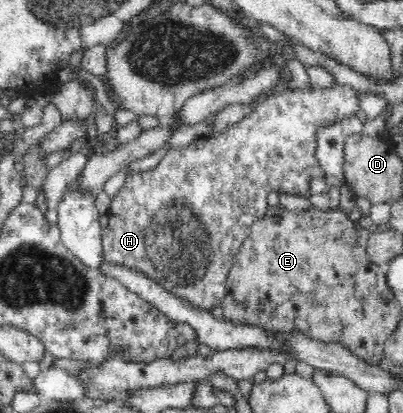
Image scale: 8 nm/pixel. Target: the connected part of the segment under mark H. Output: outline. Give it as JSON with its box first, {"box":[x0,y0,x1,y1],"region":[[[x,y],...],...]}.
{"box":[102,84,359,311],"region":[[[334,84],[331,88],[294,88],[291,90],[287,86],[280,85],[273,91],[259,99],[257,106],[254,107],[242,120],[235,122],[232,126],[228,125],[225,129],[213,133],[210,136],[198,137],[188,142],[186,148],[170,149],[166,156],[160,160],[160,164],[152,171],[136,172],[129,175],[124,180],[124,185],[116,192],[116,196],[111,200],[111,206],[107,213],[108,225],[102,229],[102,245],[104,245],[105,263],[109,266],[123,266],[131,268],[134,272],[143,274],[150,282],[157,284],[162,290],[174,294],[178,299],[186,300],[199,308],[212,311],[214,308],[223,306],[226,298],[225,280],[233,263],[237,260],[237,254],[240,250],[243,240],[249,233],[252,223],[262,220],[267,211],[266,198],[277,192],[279,194],[306,194],[308,190],[307,180],[310,177],[320,175],[325,177],[314,152],[315,130],[322,125],[330,124],[344,115],[358,114],[359,106],[356,101],[356,90],[349,88],[347,85]]]}

